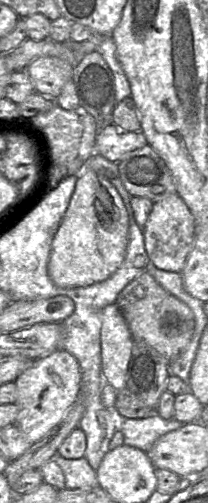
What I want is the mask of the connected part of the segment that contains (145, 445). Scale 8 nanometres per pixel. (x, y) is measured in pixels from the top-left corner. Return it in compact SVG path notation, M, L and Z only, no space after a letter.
M154 413L154 415L142 418L142 419L122 419L120 423L119 430L124 435L124 444L128 446L133 446L136 448L139 448L140 450L148 453L156 441L163 435L165 435L168 432L178 430L185 426L185 422L177 421L176 419L170 419L165 420L162 417L160 417L157 413Z

